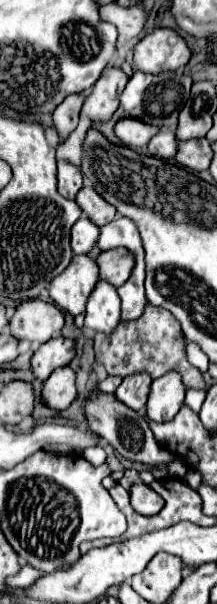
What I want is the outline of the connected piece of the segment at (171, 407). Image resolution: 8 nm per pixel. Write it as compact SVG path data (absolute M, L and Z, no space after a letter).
M168 372L156 378L150 386L150 396L146 404L148 416L156 422L172 420L184 402L184 394L186 394L186 388L180 380L180 374Z

